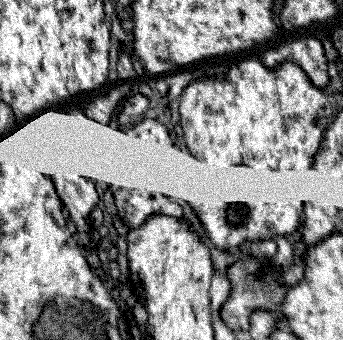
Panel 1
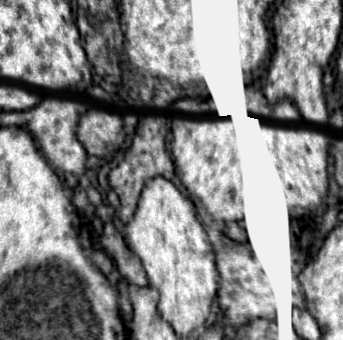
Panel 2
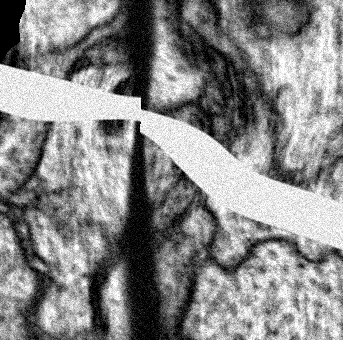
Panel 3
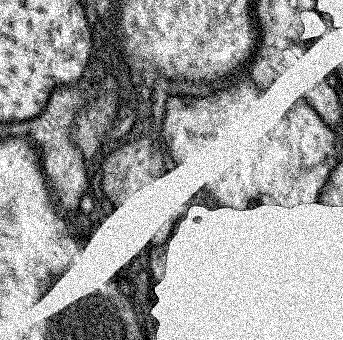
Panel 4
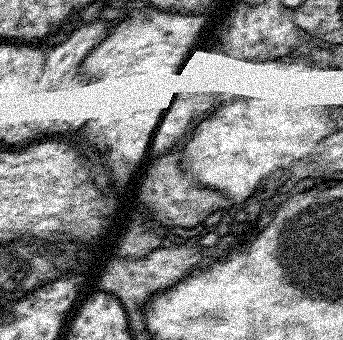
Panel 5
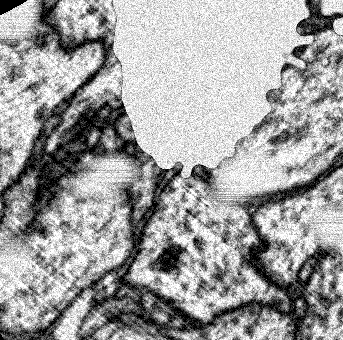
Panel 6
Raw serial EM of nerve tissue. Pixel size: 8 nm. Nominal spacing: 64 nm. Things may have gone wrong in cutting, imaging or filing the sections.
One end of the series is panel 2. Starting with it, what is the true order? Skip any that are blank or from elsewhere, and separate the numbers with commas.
2, 5, 4, 1, 3, 6

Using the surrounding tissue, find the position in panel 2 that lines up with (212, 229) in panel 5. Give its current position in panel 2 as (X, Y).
(103, 198)

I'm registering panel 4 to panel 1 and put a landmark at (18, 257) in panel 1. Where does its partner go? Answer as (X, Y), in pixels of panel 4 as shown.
(15, 248)

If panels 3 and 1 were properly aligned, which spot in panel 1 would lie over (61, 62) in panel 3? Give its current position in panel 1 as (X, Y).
(314, 235)

